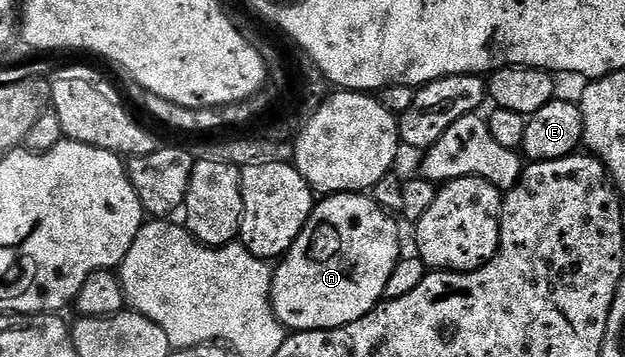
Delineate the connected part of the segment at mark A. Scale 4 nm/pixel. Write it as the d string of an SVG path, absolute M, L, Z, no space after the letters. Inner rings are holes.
M333 193L325 196L323 199L317 200L313 204L310 219L306 219L306 227L302 227L298 239L294 239L294 243L289 247L287 253L279 258L277 265L280 266L275 266L272 275L270 304L272 310L276 312L276 318L281 321L285 330L305 333L311 329L337 329L338 327L346 327L350 323L354 323L358 319L365 317L371 309L375 309L381 301L385 300L386 279L390 279L390 271L394 271L394 267L402 256L402 250L400 250L400 229L396 226L396 220L397 218L393 214L386 212L376 201L372 200L371 196L363 193Z

